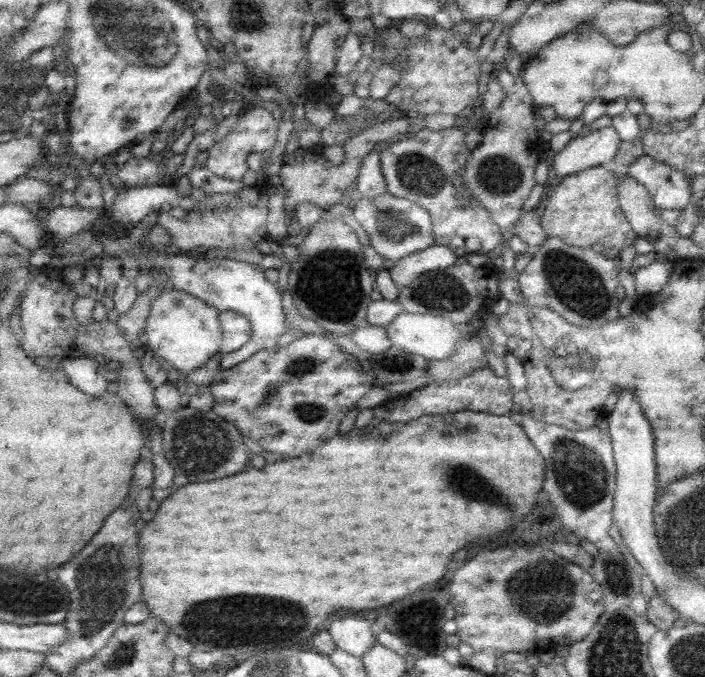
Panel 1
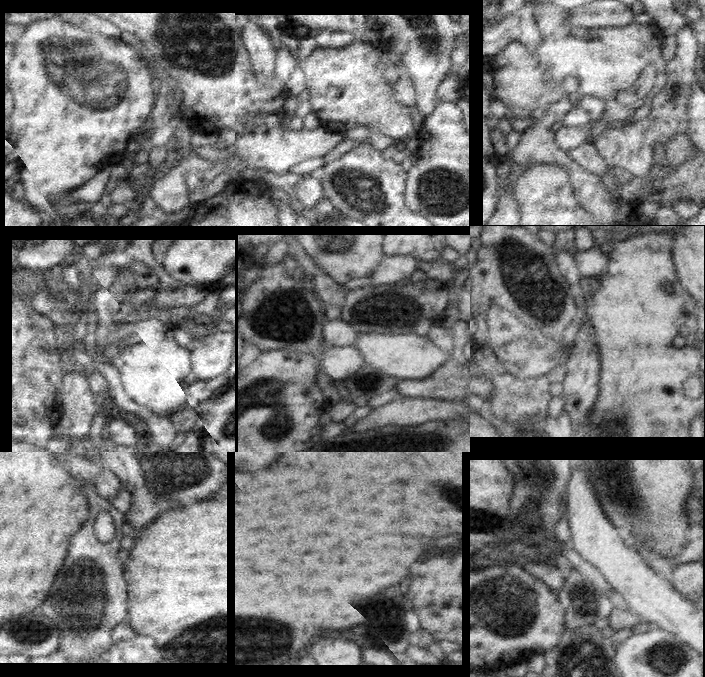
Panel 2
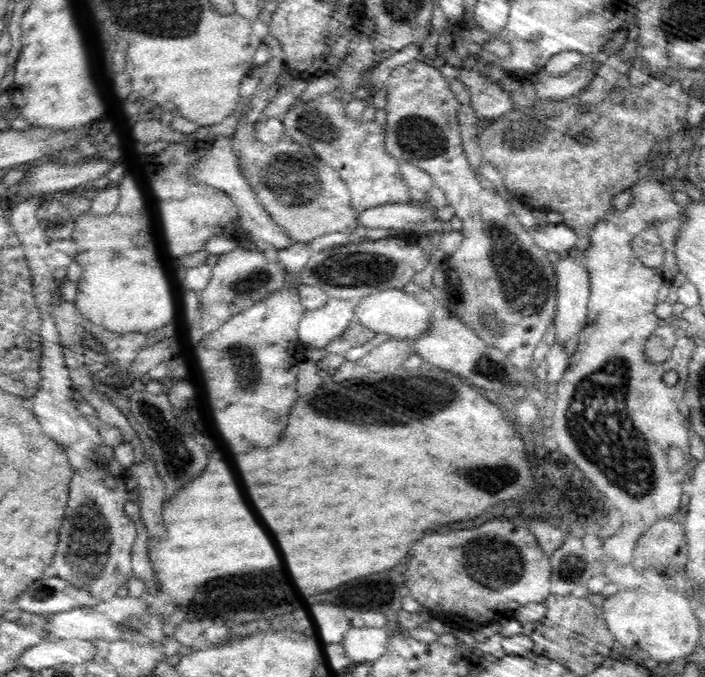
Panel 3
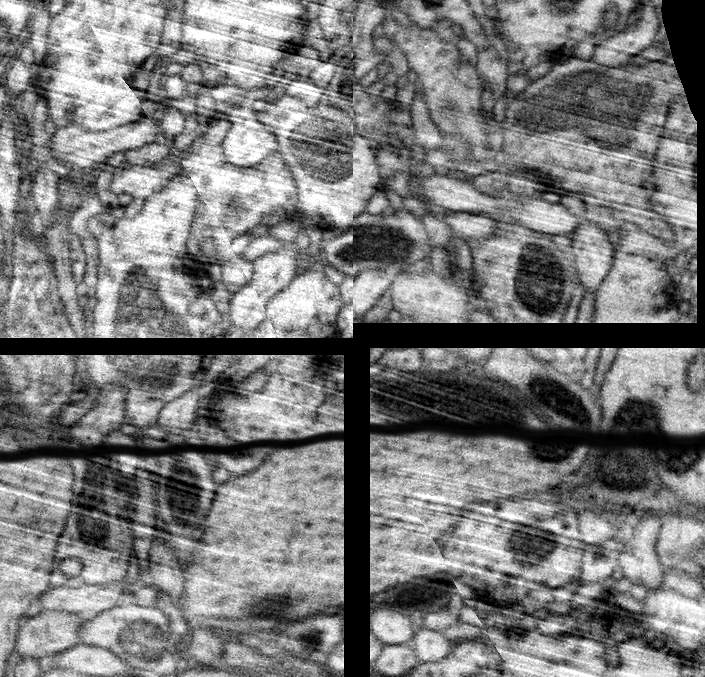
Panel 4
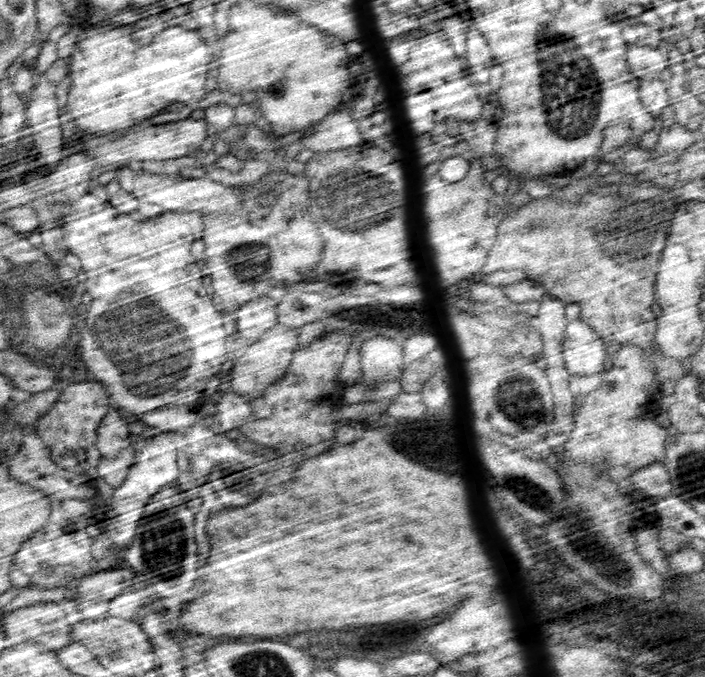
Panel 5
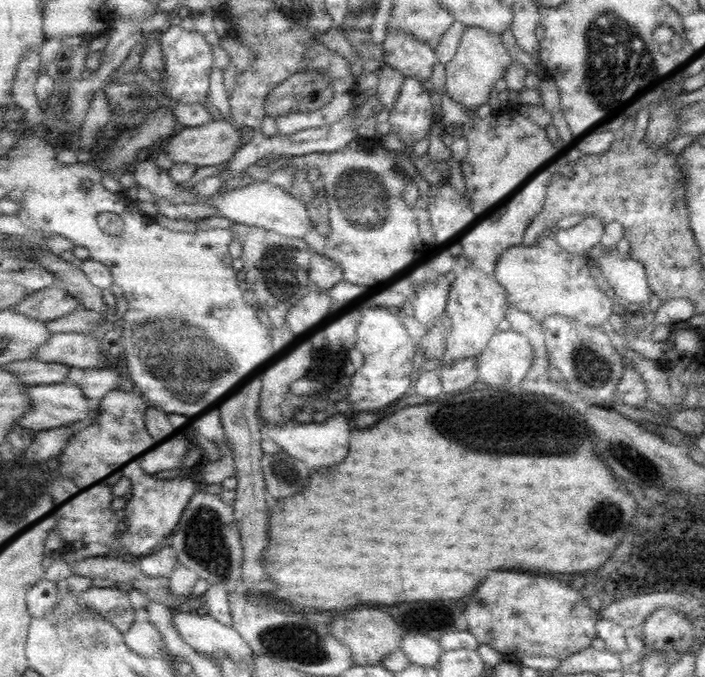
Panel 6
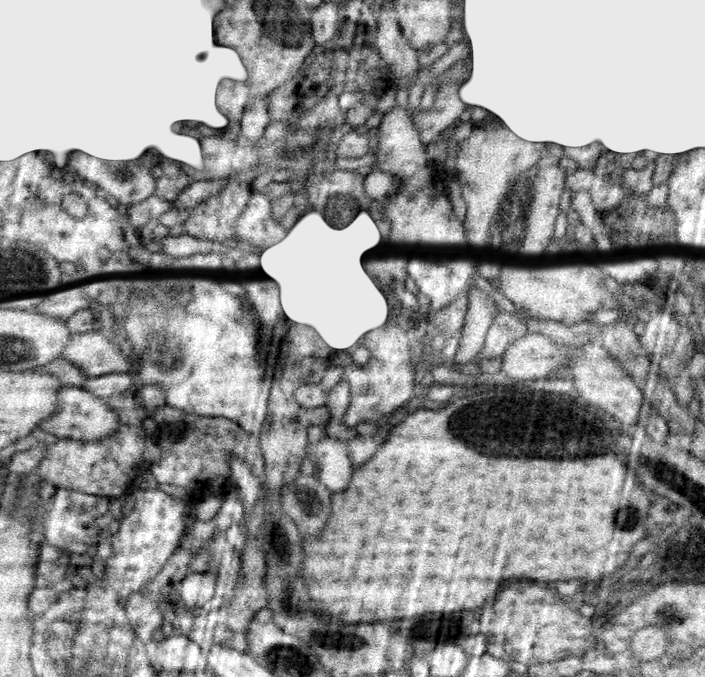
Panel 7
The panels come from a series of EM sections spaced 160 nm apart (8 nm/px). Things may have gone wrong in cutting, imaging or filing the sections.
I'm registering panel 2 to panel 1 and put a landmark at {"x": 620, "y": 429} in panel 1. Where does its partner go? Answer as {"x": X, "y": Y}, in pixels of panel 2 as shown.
{"x": 575, "y": 412}

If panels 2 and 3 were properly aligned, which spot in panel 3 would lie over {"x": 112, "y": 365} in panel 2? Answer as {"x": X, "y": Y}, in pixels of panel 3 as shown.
{"x": 91, "y": 294}

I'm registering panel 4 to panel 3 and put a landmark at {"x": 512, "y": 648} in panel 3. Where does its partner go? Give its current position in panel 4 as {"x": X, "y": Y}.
{"x": 544, "y": 627}

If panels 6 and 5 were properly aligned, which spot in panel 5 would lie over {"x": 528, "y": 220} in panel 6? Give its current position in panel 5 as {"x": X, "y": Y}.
{"x": 466, "y": 272}

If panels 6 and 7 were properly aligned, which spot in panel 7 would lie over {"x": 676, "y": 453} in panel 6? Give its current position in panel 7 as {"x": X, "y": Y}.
{"x": 682, "y": 449}

